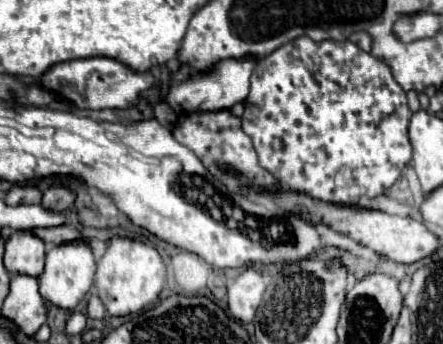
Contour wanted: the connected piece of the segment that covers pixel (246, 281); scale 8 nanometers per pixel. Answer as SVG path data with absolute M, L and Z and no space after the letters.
M253 267L245 269L229 285L229 291L227 291L231 315L235 319L239 319L241 323L251 323L263 293L265 293L265 277L263 277L263 273L253 269Z

